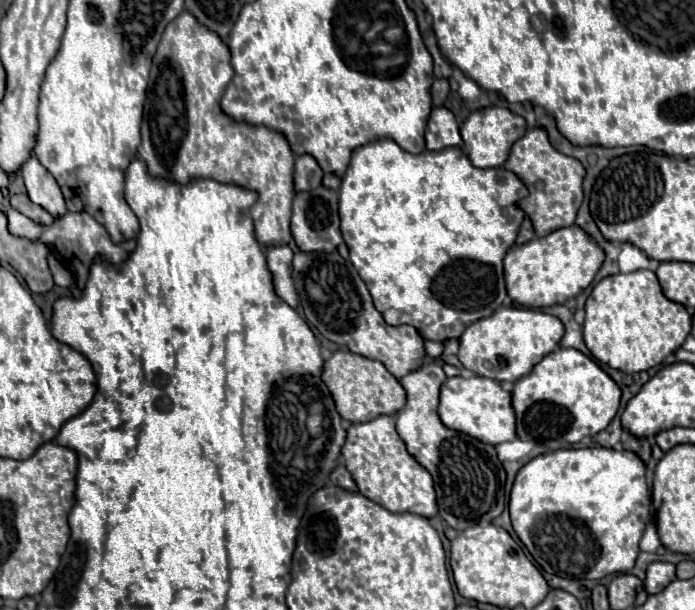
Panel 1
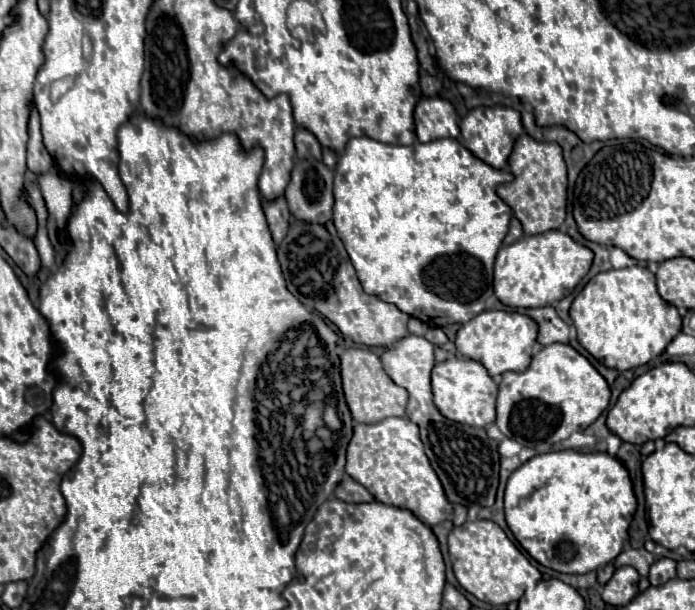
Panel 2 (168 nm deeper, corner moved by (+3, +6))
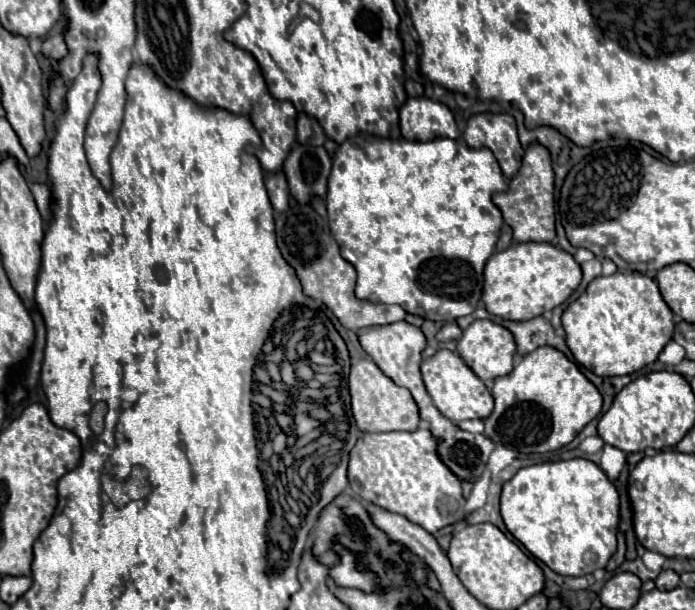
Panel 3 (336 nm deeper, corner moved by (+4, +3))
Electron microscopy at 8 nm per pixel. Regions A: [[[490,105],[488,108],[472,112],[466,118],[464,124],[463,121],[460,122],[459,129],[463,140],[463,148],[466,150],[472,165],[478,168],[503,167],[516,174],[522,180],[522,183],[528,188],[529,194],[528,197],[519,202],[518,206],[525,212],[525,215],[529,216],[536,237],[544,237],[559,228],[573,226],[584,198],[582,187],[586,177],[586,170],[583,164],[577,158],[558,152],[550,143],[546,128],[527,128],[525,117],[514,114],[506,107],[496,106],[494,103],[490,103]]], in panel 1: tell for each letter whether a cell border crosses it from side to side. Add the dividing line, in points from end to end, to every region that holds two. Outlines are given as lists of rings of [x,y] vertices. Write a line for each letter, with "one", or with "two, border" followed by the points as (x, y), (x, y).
A: two, border (526, 127), (512, 144), (503, 166)

